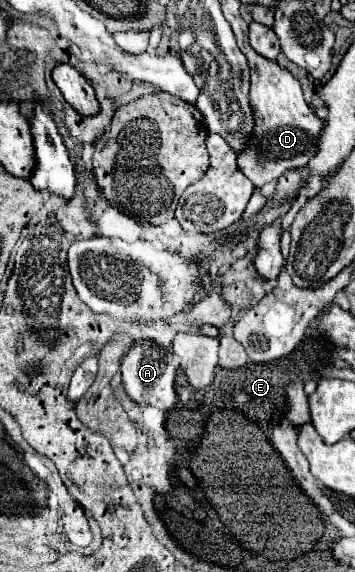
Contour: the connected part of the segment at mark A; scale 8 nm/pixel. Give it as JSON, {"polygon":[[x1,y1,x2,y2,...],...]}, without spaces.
{"polygon":[[143,341,143,343,129,347,129,351,125,353,123,363,121,363,121,375,123,375,123,387,131,401,151,405,161,411,169,411,175,407,177,395,173,389,173,379,175,379,173,355,167,353,167,349,159,347,157,343]]}

